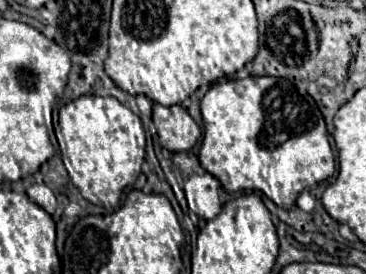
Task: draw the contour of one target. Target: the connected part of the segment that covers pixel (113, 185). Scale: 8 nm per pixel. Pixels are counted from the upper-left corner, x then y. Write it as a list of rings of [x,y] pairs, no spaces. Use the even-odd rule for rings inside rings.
[[[84,95],[61,107],[58,126],[55,129],[55,135],[63,164],[72,183],[78,187],[78,191],[86,201],[106,209],[116,209],[120,205],[122,191],[138,179],[140,167],[146,157],[146,139],[144,139],[144,128],[140,116],[134,115],[126,105],[122,105],[114,97]]]

